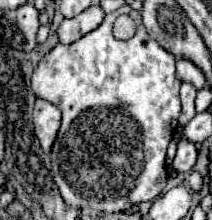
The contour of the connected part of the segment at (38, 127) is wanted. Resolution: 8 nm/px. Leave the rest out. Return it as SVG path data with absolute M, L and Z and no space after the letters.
M36 99L36 105L34 105L34 133L40 139L40 145L46 153L50 153L50 147L56 139L58 129L60 129L60 109L46 99Z

